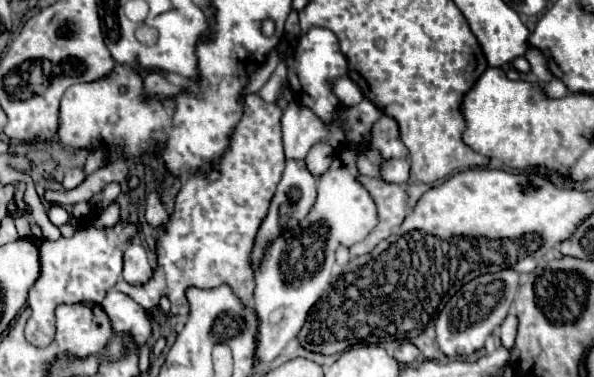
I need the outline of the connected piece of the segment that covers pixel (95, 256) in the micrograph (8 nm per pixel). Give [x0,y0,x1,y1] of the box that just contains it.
[25,222,137,346]

